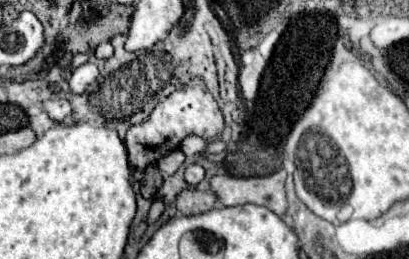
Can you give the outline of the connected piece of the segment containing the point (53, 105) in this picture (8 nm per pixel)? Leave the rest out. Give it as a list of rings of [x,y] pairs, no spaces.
[[[49,100],[45,102],[45,110],[49,112],[51,118],[55,118],[57,122],[63,122],[67,116],[71,116],[73,106],[67,100]]]

